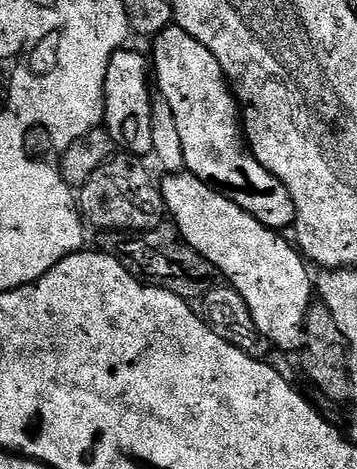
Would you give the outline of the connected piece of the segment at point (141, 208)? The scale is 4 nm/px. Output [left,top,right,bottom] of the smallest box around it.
[78,156,166,232]

